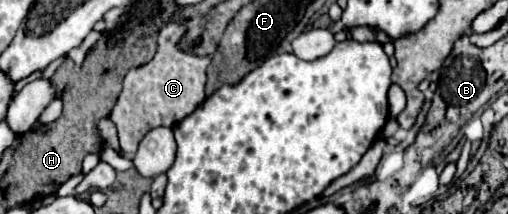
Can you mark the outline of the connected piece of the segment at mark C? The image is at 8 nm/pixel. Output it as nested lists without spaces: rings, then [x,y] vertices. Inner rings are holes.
[[[182,22],[168,24],[158,34],[158,52],[152,62],[128,70],[124,78],[124,90],[110,114],[110,120],[118,128],[120,148],[126,154],[134,154],[146,132],[158,126],[174,126],[188,114],[192,114],[206,98],[206,68],[210,58],[196,58],[178,50],[178,40],[184,34]]]

